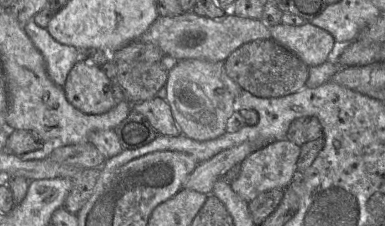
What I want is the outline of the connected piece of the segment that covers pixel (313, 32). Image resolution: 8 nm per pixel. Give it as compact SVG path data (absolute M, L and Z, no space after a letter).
M306 22L301 26L283 23L270 26L271 40L298 56L313 67L328 61L334 49L334 37L324 29Z

